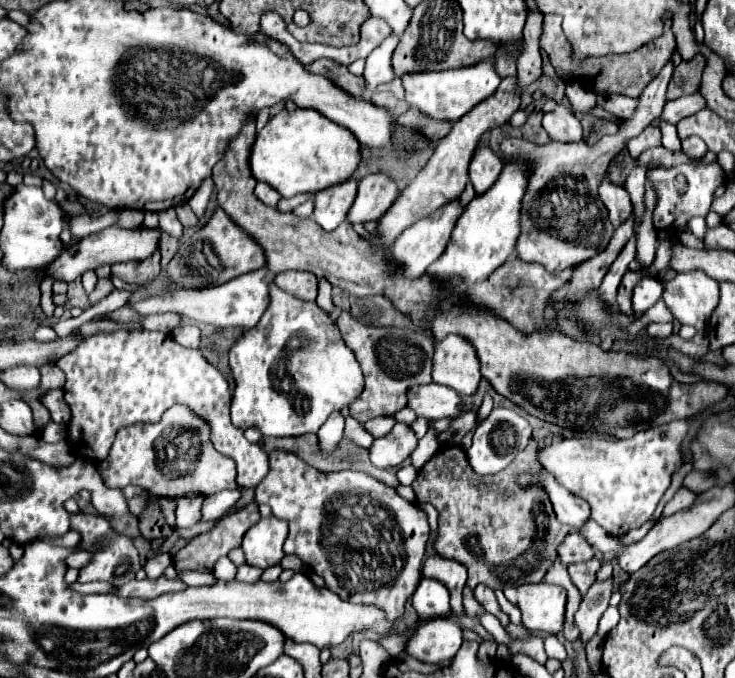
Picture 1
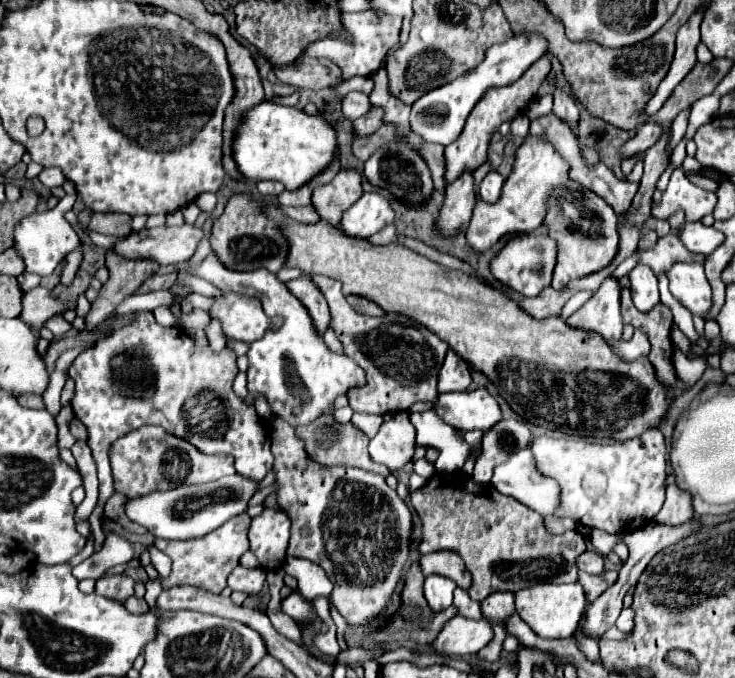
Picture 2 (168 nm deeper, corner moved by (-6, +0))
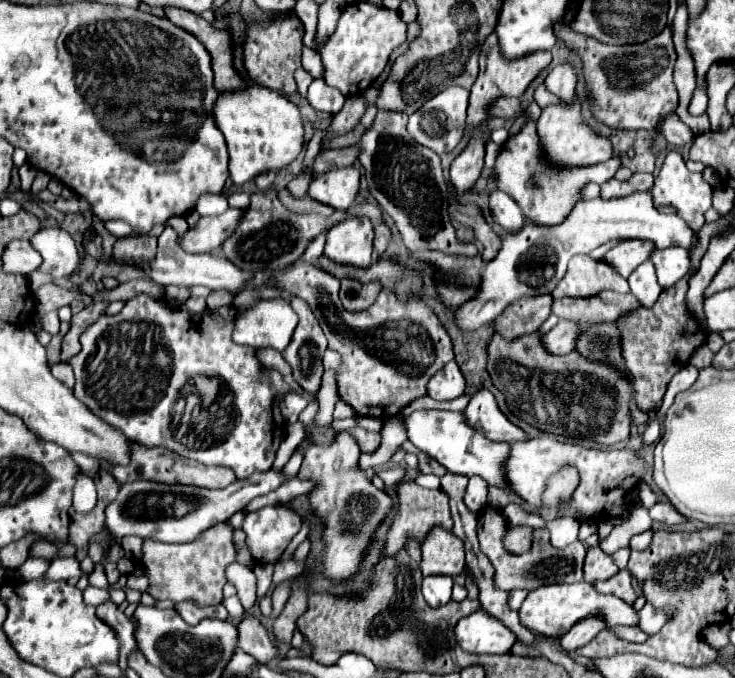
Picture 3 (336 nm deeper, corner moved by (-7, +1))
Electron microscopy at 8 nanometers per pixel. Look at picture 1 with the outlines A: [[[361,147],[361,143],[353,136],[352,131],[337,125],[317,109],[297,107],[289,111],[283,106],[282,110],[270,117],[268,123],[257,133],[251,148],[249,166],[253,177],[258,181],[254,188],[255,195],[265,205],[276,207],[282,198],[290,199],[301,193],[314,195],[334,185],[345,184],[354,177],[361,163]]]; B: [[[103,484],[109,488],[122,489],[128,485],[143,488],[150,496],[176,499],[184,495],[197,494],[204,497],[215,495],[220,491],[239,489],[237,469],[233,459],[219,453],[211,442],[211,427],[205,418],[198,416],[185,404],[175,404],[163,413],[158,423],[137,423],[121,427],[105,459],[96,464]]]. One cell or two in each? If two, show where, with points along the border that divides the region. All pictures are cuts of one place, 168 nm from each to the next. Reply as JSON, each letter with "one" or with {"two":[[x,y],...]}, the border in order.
{"A":{"two":[[258,182],[267,182],[281,198]]},"B":"one"}

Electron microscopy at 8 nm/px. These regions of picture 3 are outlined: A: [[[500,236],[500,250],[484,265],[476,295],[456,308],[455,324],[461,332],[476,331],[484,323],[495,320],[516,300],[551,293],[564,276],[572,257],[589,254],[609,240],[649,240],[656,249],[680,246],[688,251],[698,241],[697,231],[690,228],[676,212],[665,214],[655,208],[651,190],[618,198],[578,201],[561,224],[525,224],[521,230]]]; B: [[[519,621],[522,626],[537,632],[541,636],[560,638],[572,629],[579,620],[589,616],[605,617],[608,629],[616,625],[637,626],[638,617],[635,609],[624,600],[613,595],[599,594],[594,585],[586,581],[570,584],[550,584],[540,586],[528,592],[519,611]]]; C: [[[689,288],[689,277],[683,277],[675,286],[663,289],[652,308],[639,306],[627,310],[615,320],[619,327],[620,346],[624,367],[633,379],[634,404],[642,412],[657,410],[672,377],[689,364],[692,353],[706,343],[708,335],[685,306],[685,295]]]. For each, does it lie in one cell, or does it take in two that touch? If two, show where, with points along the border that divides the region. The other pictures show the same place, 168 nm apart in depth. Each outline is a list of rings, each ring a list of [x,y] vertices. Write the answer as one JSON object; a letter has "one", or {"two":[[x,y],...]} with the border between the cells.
{"A":"one","B":"one","C":"one"}

